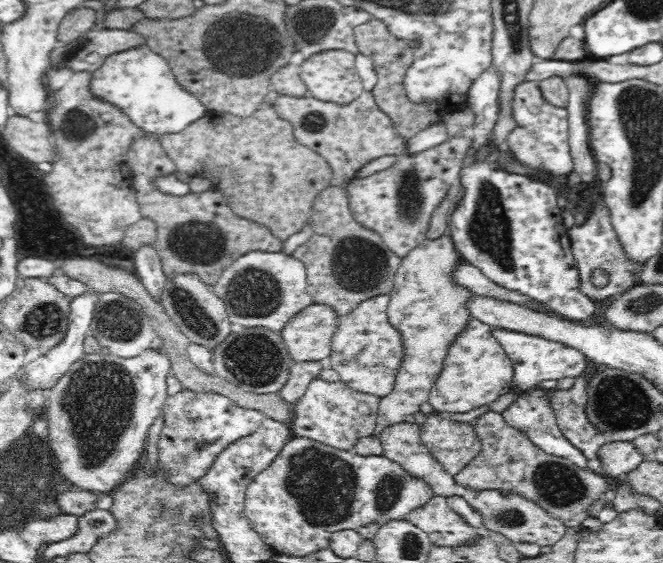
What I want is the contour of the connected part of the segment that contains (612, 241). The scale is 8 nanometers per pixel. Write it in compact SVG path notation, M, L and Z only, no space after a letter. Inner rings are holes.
M596 204L594 212L584 222L584 226L574 226L572 230L568 230L567 234L572 240L573 258L576 260L576 267L579 271L579 287L586 296L601 303L602 300L612 298L614 294L626 292L628 288L640 283L638 274L643 266L634 263L625 255L623 246L612 226L607 206ZM595 270L603 270L606 273L607 285L597 287L592 283L592 275Z

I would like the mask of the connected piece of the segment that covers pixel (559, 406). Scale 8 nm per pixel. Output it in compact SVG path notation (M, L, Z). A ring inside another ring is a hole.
M586 368L584 373L575 378L572 388L552 390L551 401L557 425L563 435L589 460L597 458L599 448L605 443L605 439L588 421L585 413L588 382L586 374L590 374L590 368Z

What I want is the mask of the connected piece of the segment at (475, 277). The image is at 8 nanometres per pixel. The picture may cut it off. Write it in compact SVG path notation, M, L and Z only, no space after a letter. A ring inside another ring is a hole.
M461 261L456 264L455 271L452 272L452 280L460 287L464 287L482 296L491 296L500 300L508 300L525 308L530 308L535 312L546 313L551 316L558 316L546 304L530 299L524 294L508 290L495 282L492 282L477 266Z

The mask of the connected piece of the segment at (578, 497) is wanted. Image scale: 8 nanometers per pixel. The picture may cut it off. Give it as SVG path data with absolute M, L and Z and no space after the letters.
M488 411L471 424L482 443L482 451L454 475L454 480L462 487L478 492L482 489L498 489L516 493L539 504L540 508L558 517L567 527L577 530L581 530L583 520L590 518L589 508L596 501L602 501L605 492L612 488L602 474L575 466L567 459L547 454L532 444L520 429L508 425L500 413Z

